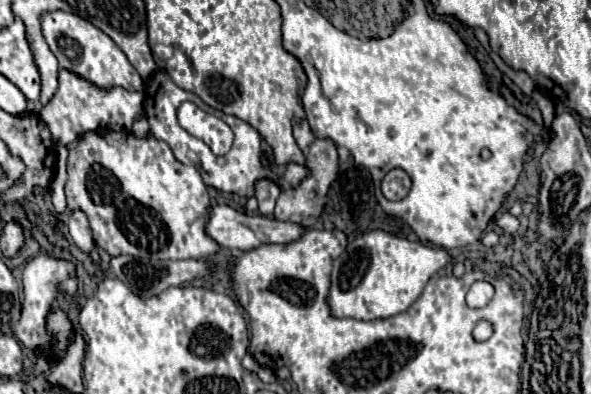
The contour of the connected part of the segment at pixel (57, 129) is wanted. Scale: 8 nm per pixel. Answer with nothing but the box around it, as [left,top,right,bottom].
[40,69,144,155]

